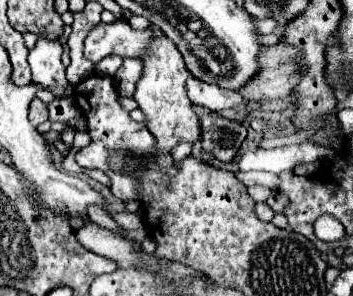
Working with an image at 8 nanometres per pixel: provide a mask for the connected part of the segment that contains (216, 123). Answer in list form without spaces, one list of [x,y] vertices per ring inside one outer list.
[[[194,107],[202,121],[202,145],[216,159],[228,163],[238,153],[242,141],[246,139],[246,127],[242,123],[224,119],[216,113],[206,113],[206,109]]]

